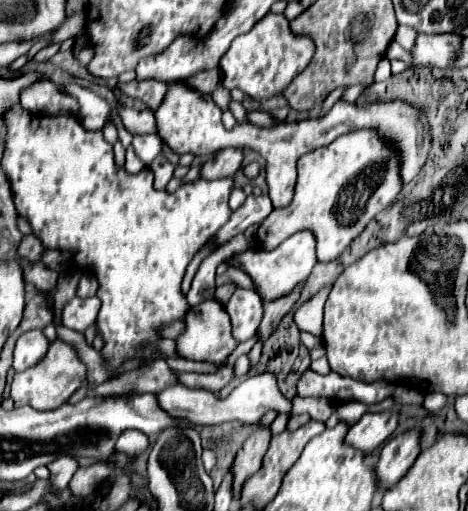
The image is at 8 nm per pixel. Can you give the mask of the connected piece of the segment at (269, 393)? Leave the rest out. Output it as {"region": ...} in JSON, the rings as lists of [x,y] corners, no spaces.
{"region":[[[272,373],[248,377],[224,401],[214,397],[210,391],[206,391],[202,387],[190,389],[190,387],[180,385],[180,383],[168,385],[166,389],[158,391],[156,399],[158,399],[160,409],[164,409],[168,415],[172,415],[176,419],[186,419],[192,425],[216,425],[216,423],[222,423],[222,421],[258,423],[258,419],[262,419],[262,415],[268,413],[268,409],[274,409],[278,413],[290,413],[292,411],[292,403],[278,391],[276,377]]]}

